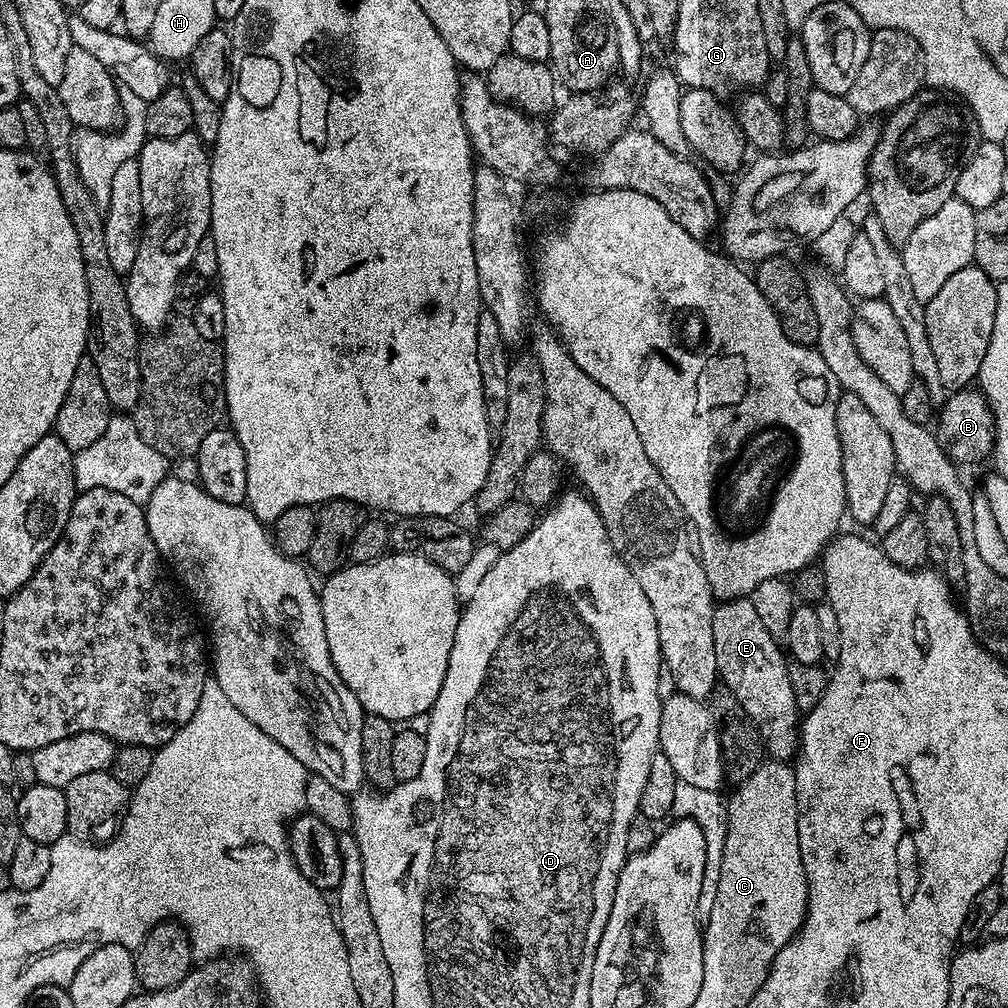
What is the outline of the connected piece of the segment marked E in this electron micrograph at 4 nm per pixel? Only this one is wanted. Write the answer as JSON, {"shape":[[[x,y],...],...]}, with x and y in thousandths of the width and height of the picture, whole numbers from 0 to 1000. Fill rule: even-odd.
{"shape":[[[742,593],[717,596],[706,612],[710,665],[717,682],[746,713],[759,747],[768,754],[785,755],[792,746],[792,719],[796,710],[788,696],[788,685],[784,685],[783,656],[771,632],[756,621],[756,613],[752,613],[752,605],[748,605]]]}

